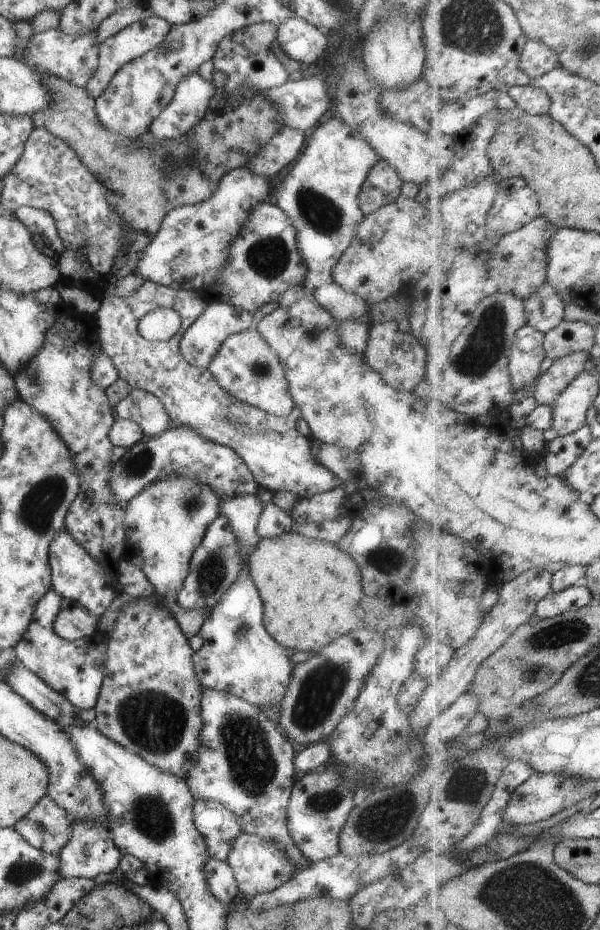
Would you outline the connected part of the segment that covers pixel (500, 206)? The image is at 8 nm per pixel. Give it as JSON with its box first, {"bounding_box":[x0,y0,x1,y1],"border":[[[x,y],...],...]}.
{"bounding_box":[487,182,541,237],"border":[[[507,182],[507,188],[499,188],[497,200],[495,200],[495,204],[488,212],[487,222],[489,228],[496,235],[502,237],[503,235],[518,231],[541,214],[540,202],[535,190],[529,185],[523,186],[523,188],[515,188],[515,186],[509,186],[509,182]]]}

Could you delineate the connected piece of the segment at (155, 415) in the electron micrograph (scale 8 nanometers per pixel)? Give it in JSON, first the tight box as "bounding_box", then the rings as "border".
{"bounding_box":[113,389,168,438],"border":[[[131,389],[113,407],[113,415],[135,421],[145,434],[145,438],[161,434],[168,428],[168,416],[161,401],[147,391]]]}

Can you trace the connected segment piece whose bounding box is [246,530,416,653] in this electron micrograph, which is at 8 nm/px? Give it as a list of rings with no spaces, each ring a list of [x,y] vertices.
[[[293,530],[282,532],[279,536],[259,538],[248,554],[246,567],[263,602],[265,630],[275,642],[293,652],[313,650],[317,653],[346,632],[363,628],[384,630],[413,621],[416,615],[413,610],[396,601],[394,595],[385,598],[368,597],[362,591],[359,567],[346,552],[336,547],[335,542],[312,539]]]

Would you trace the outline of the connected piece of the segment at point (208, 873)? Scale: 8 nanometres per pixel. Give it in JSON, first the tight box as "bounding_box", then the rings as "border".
{"bounding_box":[204,858,238,905],"border":[[[214,858],[207,859],[204,866],[205,878],[210,893],[226,905],[233,903],[233,898],[238,893],[237,881],[233,869],[226,861]]]}

